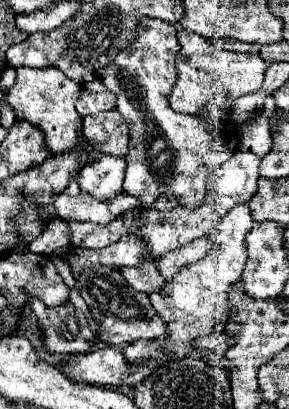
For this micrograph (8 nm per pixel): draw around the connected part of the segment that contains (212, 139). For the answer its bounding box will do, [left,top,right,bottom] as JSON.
[102,17,238,205]

